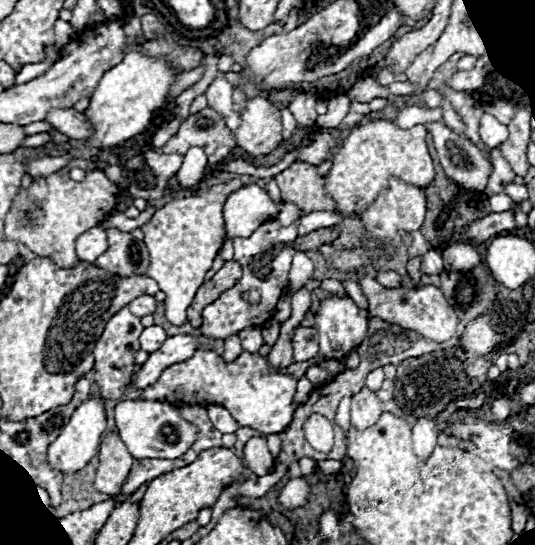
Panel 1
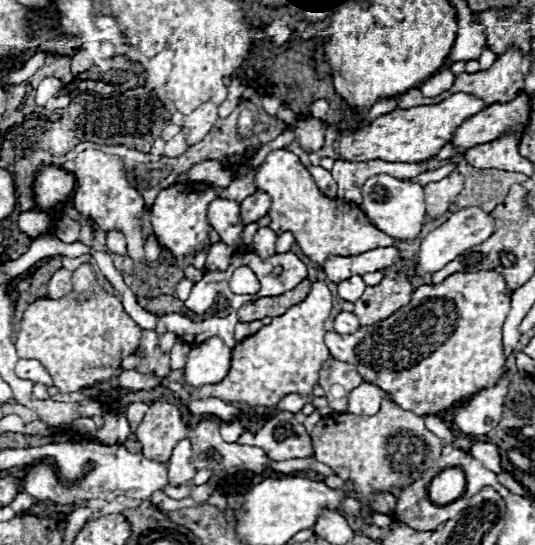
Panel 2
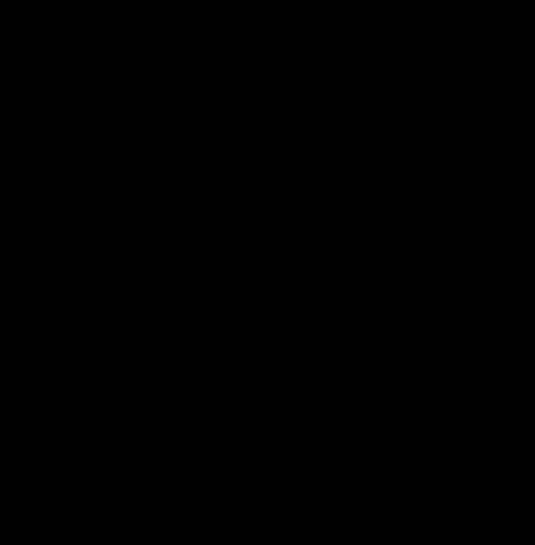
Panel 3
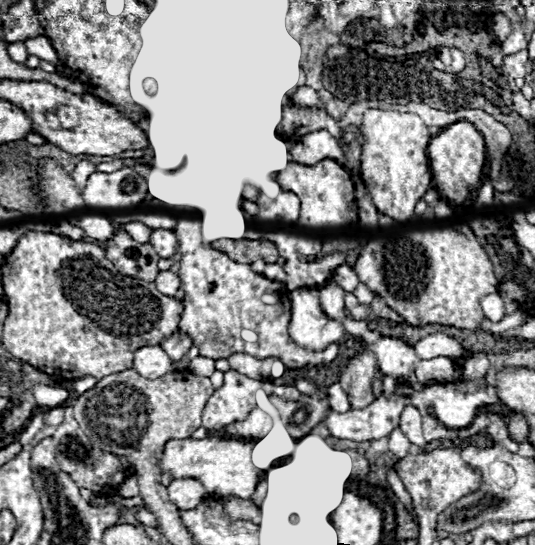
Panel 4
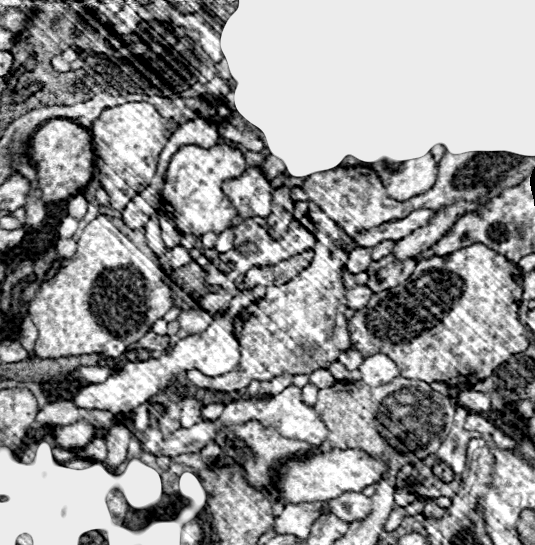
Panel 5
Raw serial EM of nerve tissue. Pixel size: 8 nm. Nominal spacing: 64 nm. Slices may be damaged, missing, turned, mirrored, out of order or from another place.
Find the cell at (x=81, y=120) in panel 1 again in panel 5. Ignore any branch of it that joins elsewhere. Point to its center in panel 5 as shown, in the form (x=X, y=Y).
(x=349, y=507)

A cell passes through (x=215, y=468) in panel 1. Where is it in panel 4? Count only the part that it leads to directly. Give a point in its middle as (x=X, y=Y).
(x=80, y=124)

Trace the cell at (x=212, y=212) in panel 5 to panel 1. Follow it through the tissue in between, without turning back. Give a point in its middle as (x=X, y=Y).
(x=341, y=325)

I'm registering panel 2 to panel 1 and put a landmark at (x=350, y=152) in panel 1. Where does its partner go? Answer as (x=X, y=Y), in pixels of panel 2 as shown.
(x=91, y=363)

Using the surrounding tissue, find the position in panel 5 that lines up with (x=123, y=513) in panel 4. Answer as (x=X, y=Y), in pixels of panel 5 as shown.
(x=410, y=519)

